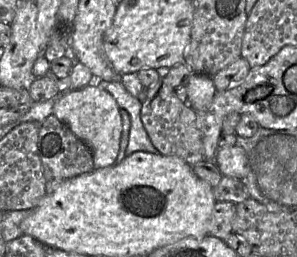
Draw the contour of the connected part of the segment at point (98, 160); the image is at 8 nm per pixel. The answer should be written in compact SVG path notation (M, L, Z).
M88 85L62 93L54 104L52 114L90 148L94 169L102 169L113 166L119 153L122 134L120 109L117 101L108 91L98 86Z

